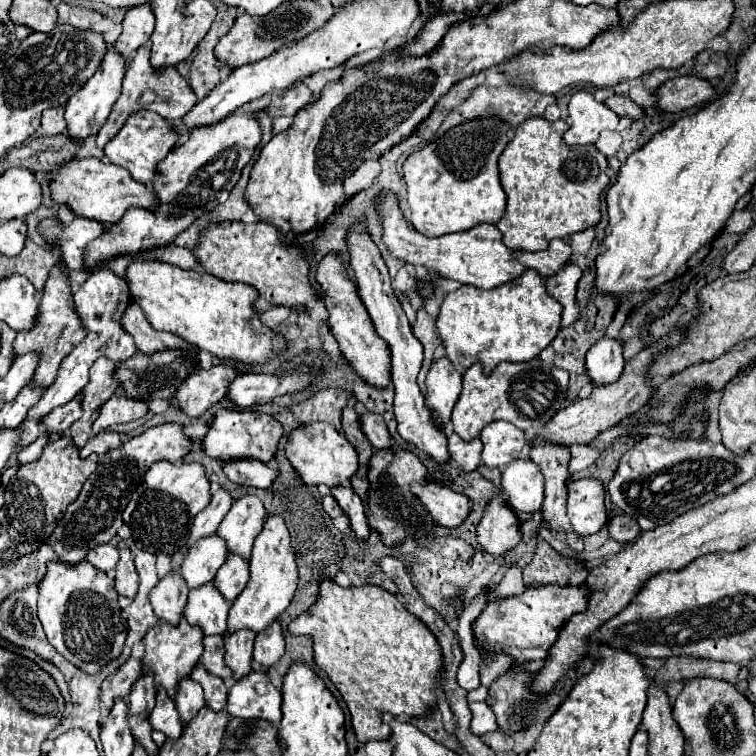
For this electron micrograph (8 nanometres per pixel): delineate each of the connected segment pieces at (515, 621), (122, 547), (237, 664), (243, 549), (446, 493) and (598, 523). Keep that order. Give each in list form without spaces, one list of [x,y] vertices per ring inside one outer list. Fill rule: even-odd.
[[[539,585],[529,587],[521,595],[491,601],[485,611],[475,619],[473,633],[491,653],[509,653],[513,661],[527,663],[545,659],[557,641],[561,627],[575,613],[583,613],[589,601],[589,587],[583,585]]]
[[[125,541],[117,543],[117,551],[119,551],[121,559],[115,569],[115,589],[119,595],[133,599],[137,593],[137,571],[135,571],[133,555],[131,555],[129,547],[125,545]]]
[[[247,629],[225,635],[225,665],[233,671],[233,679],[241,679],[253,671],[253,641],[255,633],[247,633]]]
[[[245,495],[233,503],[229,513],[223,517],[217,535],[227,543],[227,551],[249,559],[251,545],[261,533],[265,523],[265,509],[253,495]]]
[[[413,483],[409,489],[429,511],[435,525],[457,527],[469,515],[469,499],[445,485]]]
[[[579,479],[567,485],[567,517],[577,535],[593,535],[607,523],[605,489],[599,479]]]

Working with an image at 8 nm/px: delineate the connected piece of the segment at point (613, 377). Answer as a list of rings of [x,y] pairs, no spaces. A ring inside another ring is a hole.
[[[601,337],[587,353],[587,373],[597,385],[617,381],[623,365],[623,345],[617,339]]]

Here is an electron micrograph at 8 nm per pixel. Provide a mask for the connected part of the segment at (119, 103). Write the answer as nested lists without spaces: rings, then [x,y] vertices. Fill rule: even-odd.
[[[145,45],[145,49],[139,49],[133,55],[133,59],[131,59],[131,63],[127,67],[127,73],[123,77],[123,91],[121,91],[119,99],[115,101],[113,111],[109,115],[109,121],[101,127],[95,143],[97,143],[97,147],[103,149],[105,141],[111,141],[117,135],[117,129],[121,129],[121,125],[125,123],[125,117],[129,117],[129,113],[135,113],[139,109],[149,109],[149,111],[159,113],[163,119],[167,119],[171,123],[175,119],[181,119],[185,113],[189,113],[189,109],[195,103],[197,103],[197,95],[193,93],[193,89],[189,89],[187,81],[177,73],[175,67],[155,71],[149,65],[149,45]],[[147,95],[151,95],[149,101],[145,101]]]

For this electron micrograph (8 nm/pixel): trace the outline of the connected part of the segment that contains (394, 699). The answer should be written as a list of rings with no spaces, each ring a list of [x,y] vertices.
[[[329,579],[319,581],[317,601],[287,625],[291,635],[309,635],[313,639],[313,659],[315,665],[327,673],[327,677],[339,689],[343,701],[349,707],[355,735],[361,743],[371,739],[387,739],[389,727],[381,723],[381,713],[389,711],[393,717],[419,717],[425,715],[439,701],[439,673],[441,653],[437,649],[437,639],[425,629],[417,617],[413,617],[397,597],[381,587],[339,587]]]

